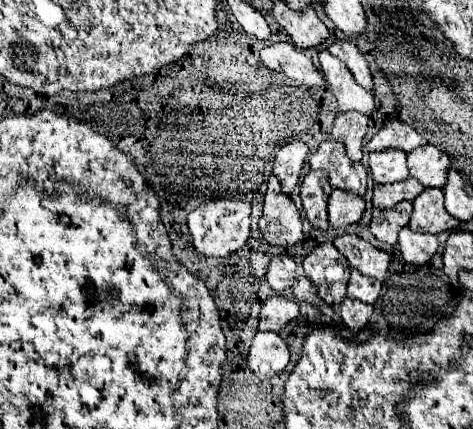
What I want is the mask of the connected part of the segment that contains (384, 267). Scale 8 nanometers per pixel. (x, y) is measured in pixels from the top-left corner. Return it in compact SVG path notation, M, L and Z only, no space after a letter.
M350 233L336 237L334 245L342 255L346 255L348 265L358 269L362 275L378 279L378 281L386 279L386 271L388 271L388 263L390 263L388 253L376 249L368 241L358 239L356 235L350 235Z

